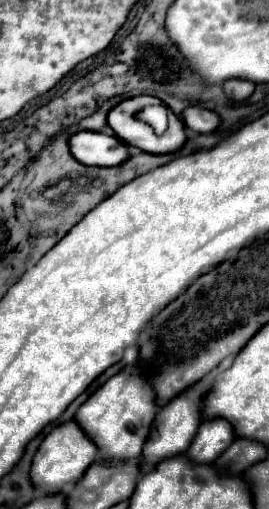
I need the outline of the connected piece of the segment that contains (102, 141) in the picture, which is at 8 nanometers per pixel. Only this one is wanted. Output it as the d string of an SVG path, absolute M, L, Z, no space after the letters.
M78 131L70 137L68 147L72 147L72 155L80 159L80 163L98 165L98 167L114 167L128 159L126 145L110 135L96 131Z

